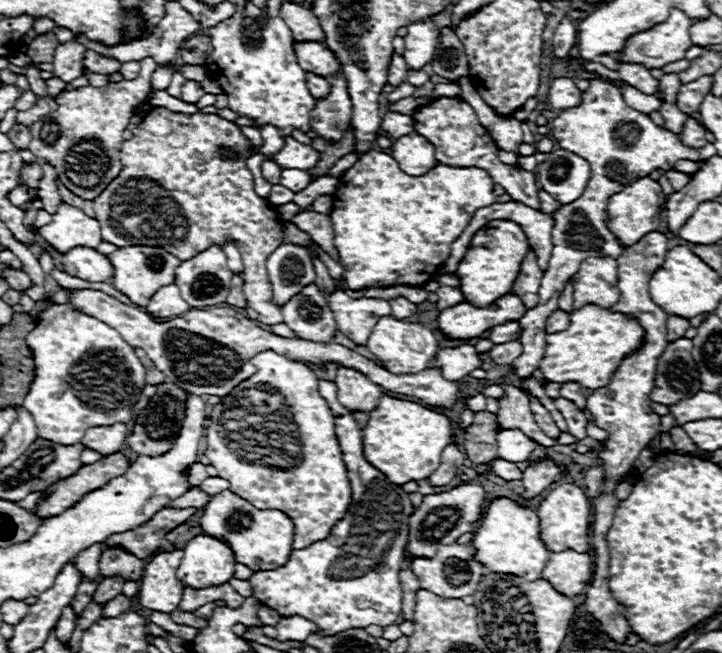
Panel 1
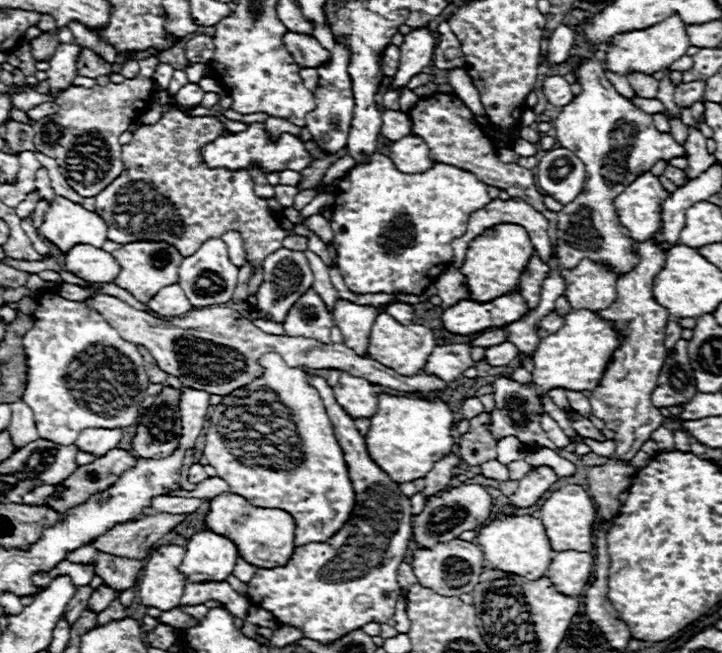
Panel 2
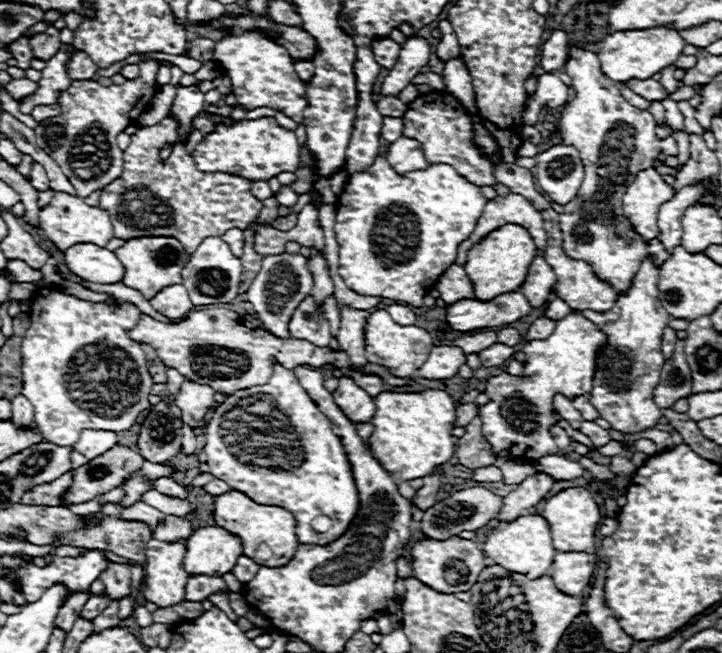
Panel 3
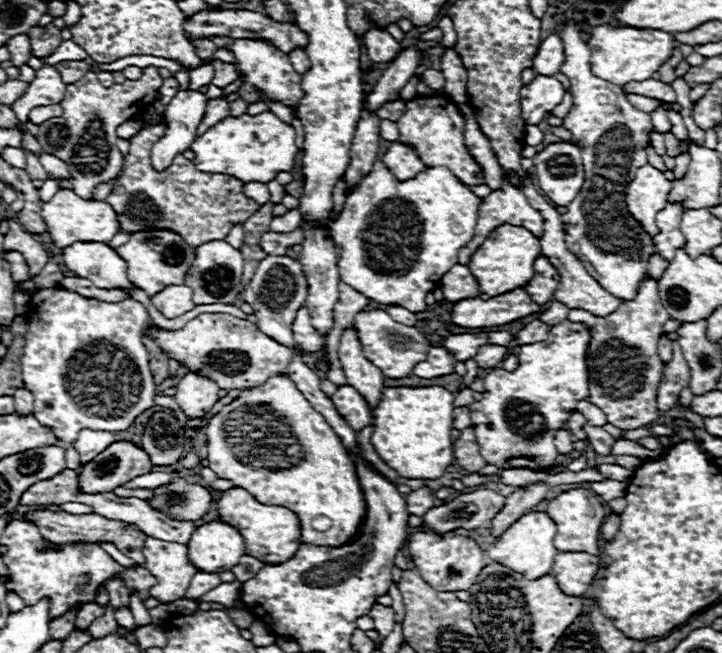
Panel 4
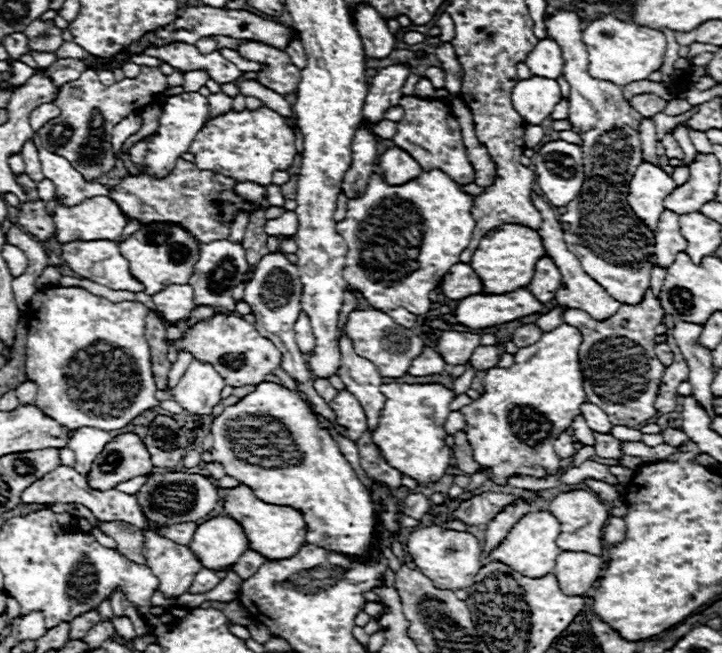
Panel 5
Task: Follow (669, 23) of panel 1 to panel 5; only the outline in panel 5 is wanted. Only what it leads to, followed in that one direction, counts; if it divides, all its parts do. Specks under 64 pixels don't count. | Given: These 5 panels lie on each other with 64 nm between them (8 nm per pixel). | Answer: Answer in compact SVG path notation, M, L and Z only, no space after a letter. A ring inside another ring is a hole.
M606 14L602 18L592 20L582 30L582 42L588 50L588 72L592 78L614 82L616 86L626 86L630 82L646 80L648 74L658 70L664 60L666 50L666 38L662 32L636 24L636 22L624 22L618 20L612 14Z

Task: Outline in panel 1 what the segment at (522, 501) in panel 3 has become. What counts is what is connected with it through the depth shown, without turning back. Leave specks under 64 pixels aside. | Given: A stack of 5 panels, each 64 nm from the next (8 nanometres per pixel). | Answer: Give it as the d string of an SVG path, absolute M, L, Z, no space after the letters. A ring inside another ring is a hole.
M538 462L538 464L530 464L526 470L524 470L524 476L522 476L522 486L524 486L524 492L522 492L522 498L534 498L538 496L540 492L544 492L556 478L558 478L560 470L556 464L552 462Z

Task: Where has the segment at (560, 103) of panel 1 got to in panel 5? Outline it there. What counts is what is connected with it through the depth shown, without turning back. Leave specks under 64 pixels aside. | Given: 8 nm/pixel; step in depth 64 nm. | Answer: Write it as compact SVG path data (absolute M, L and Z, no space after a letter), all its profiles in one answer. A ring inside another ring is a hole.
M532 76L520 80L512 88L514 110L526 124L542 124L560 102L560 86L556 80Z

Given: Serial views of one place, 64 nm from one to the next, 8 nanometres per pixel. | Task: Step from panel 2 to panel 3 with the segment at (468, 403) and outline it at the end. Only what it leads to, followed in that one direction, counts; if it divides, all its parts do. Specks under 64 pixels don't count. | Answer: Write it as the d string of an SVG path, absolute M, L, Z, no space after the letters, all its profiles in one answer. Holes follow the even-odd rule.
M460 404L456 406L456 426L468 426L476 416L476 404Z

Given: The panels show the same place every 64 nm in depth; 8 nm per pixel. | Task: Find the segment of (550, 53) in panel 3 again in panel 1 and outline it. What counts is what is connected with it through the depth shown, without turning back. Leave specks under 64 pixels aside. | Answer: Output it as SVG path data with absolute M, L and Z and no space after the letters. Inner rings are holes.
M562 20L552 36L552 52L556 58L564 58L576 44L576 28L570 20Z

